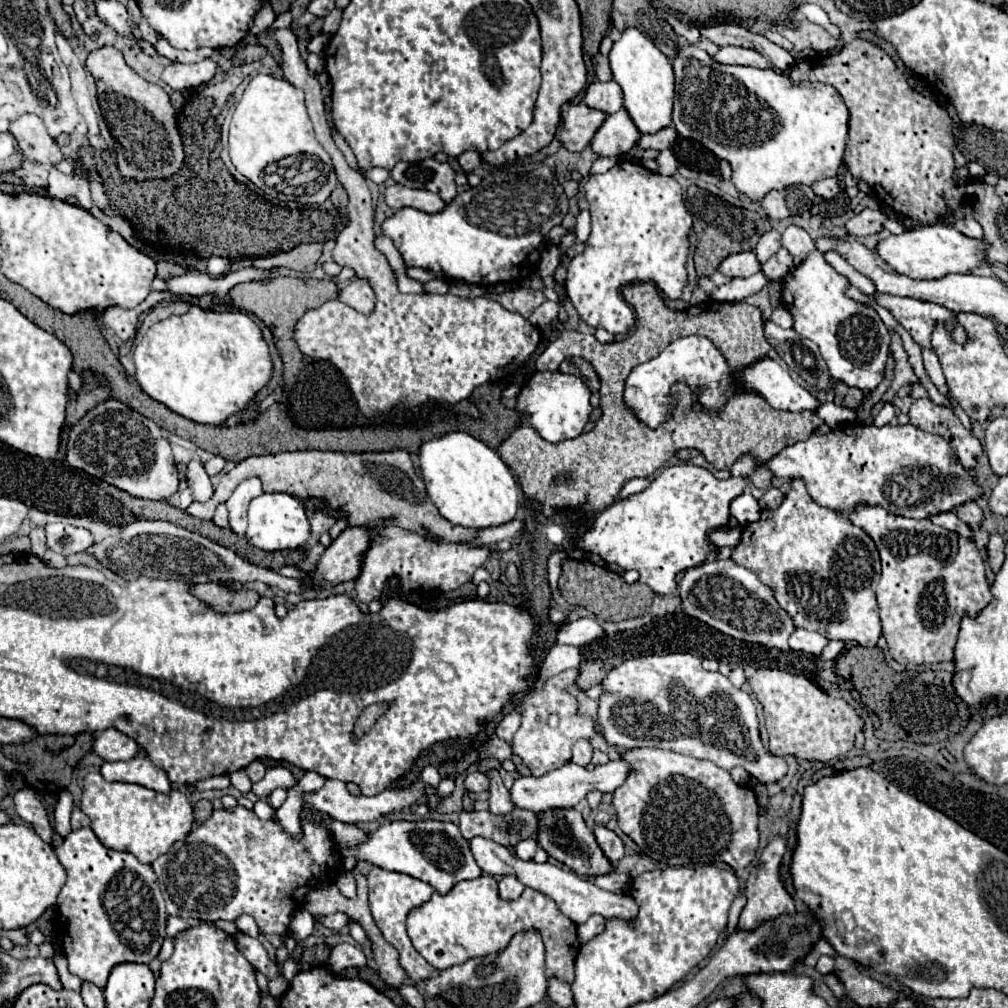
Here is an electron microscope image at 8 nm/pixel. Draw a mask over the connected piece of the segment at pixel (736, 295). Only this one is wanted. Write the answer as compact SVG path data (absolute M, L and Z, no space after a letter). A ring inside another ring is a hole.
M756 273L752 277L746 277L746 279L732 279L730 283L726 285L720 285L712 291L710 299L712 301L728 301L728 303L736 303L736 301L742 301L750 295L756 295L760 289L764 287L764 273Z

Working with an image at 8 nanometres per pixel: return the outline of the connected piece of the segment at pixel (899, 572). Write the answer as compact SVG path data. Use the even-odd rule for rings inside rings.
M860 507L842 515L848 517L854 525L862 527L876 541L880 551L882 579L878 585L878 613L890 655L902 665L932 665L954 661L954 647L958 643L962 617L976 617L992 601L992 591L986 581L986 567L976 545L956 537L956 533L940 529L930 519L916 521L896 517L880 507Z

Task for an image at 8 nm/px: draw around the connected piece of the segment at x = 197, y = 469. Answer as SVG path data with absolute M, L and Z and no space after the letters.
M190 461L188 463L188 479L186 479L186 485L192 491L192 501L206 503L214 495L212 481L210 481L208 473L204 471L204 465L198 463L198 461Z

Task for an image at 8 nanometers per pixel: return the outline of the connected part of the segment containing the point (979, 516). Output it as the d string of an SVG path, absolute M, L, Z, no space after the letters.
M972 501L972 505L960 505L960 509L956 509L956 515L970 527L970 529L980 529L982 521L984 521L984 513L978 507L978 503Z

